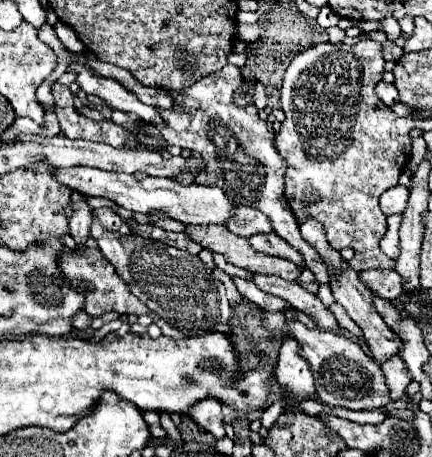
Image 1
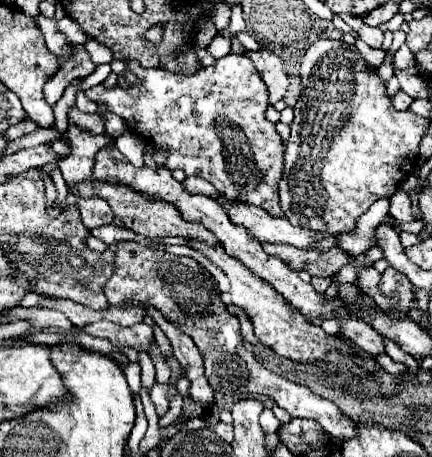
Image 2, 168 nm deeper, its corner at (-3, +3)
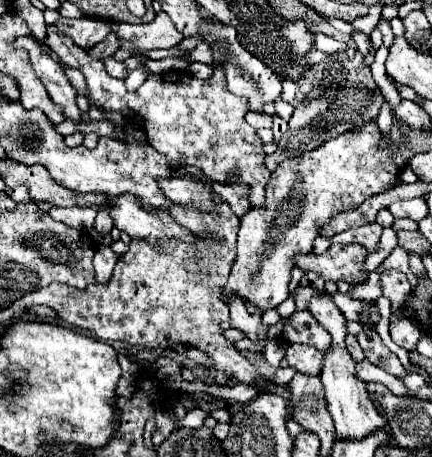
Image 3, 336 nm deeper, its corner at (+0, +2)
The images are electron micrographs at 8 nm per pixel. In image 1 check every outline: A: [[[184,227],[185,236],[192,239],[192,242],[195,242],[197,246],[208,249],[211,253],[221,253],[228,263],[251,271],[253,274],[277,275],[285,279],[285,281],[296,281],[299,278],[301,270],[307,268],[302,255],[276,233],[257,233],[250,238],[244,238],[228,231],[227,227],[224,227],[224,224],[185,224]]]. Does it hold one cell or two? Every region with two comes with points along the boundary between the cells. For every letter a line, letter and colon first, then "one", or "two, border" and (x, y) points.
A: two, border (249, 238), (248, 242), (255, 250), (286, 258), (300, 270)

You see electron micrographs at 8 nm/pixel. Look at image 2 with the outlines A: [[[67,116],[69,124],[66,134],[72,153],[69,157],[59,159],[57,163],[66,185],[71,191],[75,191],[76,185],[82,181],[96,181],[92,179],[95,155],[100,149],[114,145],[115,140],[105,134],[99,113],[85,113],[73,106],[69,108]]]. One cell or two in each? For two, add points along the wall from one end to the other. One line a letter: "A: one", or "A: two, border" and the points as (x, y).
A: two, border (69, 121), (88, 133), (95, 135), (104, 134)

